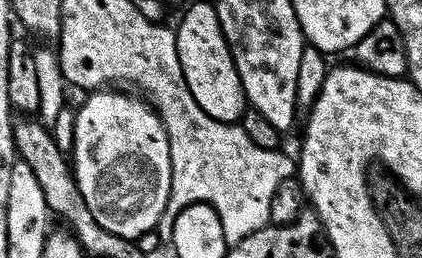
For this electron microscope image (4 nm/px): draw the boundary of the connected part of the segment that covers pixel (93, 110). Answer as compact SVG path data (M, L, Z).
M94 93L87 95L87 104L83 108L79 107L75 112L73 154L75 153L75 163L73 159L73 176L77 190L84 198L85 205L96 219L98 225L117 237L136 241L147 231L154 231L159 227L159 218L167 211L167 199L171 196L171 150L169 149L169 137L163 128L163 122L158 114L142 98L138 98L135 103L127 103L125 94L115 93L99 99Z

